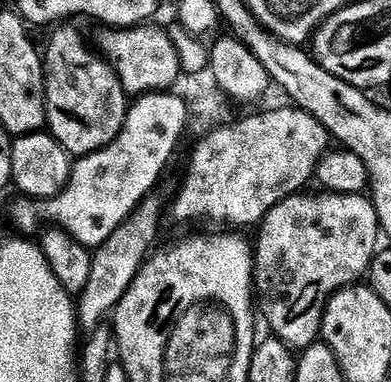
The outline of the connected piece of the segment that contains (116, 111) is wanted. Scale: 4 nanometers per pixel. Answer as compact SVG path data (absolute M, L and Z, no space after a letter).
M57 25L48 38L48 51L45 49L42 54L48 100L46 126L68 154L83 156L109 146L120 135L128 118L130 95L108 59L93 47L92 51L83 32L74 25Z

